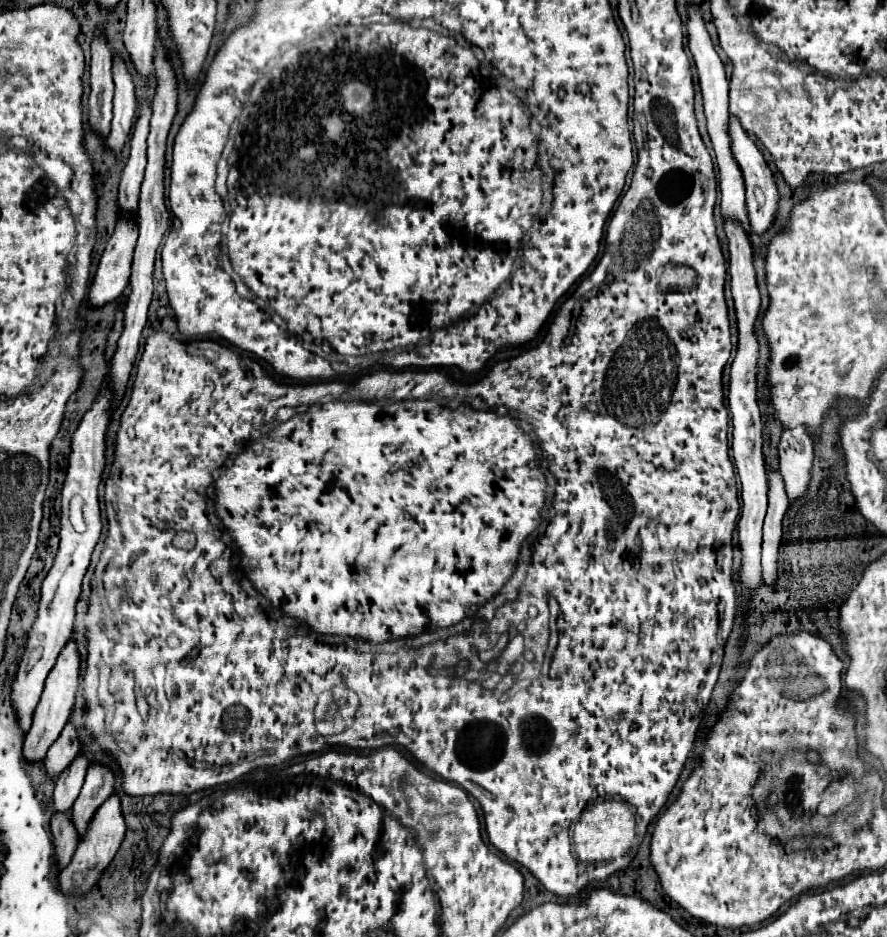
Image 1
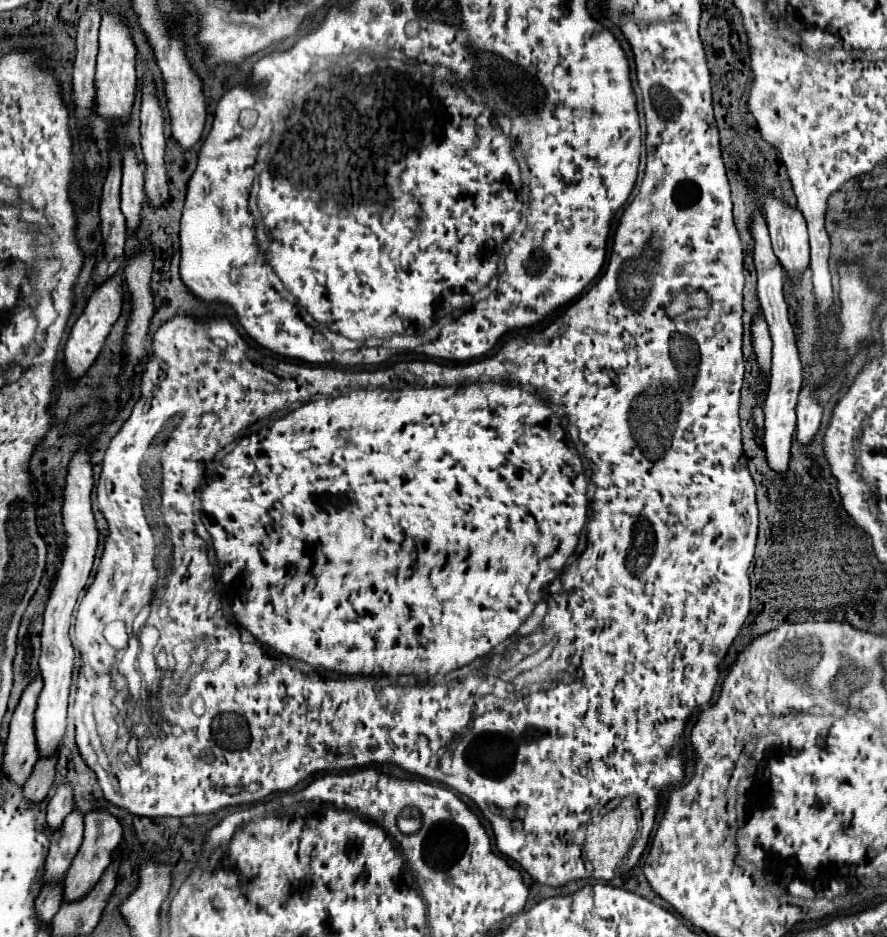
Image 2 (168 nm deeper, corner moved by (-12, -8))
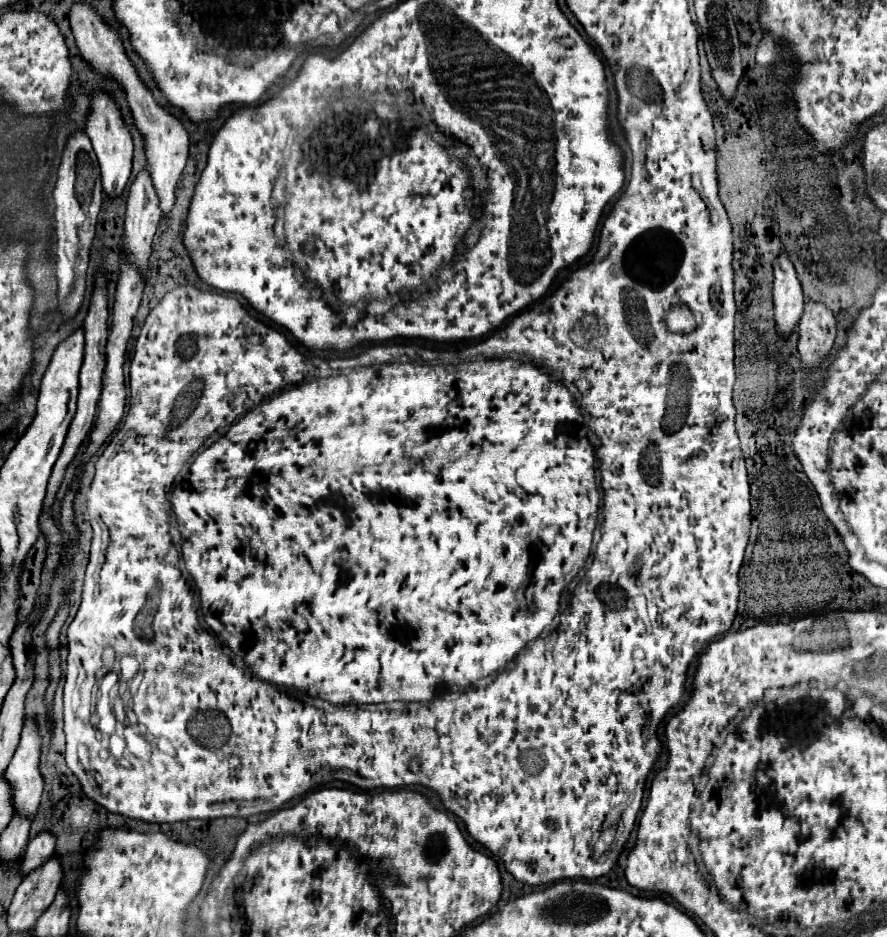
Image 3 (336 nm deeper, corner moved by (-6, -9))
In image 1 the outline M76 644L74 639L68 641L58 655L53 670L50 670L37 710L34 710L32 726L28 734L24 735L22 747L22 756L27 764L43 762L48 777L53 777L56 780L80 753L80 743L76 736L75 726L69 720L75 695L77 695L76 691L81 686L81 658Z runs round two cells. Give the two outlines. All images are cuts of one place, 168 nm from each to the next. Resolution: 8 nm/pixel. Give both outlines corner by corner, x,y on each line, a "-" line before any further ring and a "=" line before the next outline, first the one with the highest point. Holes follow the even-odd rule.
74,639
66,643
64,648
62,648
62,652
58,655
53,670
50,670
50,674
45,681
45,687
41,699
39,699
37,710
34,710
32,726
28,734
24,735
22,756
27,764
43,762
48,749
61,736
64,726
70,721
69,717
75,702
75,695
77,695
76,691
81,686
81,658
79,657
76,644
=
69,721
64,726
61,736
50,746
43,765
48,777
58,780
65,768
74,762
80,753
80,743
76,736
75,726

